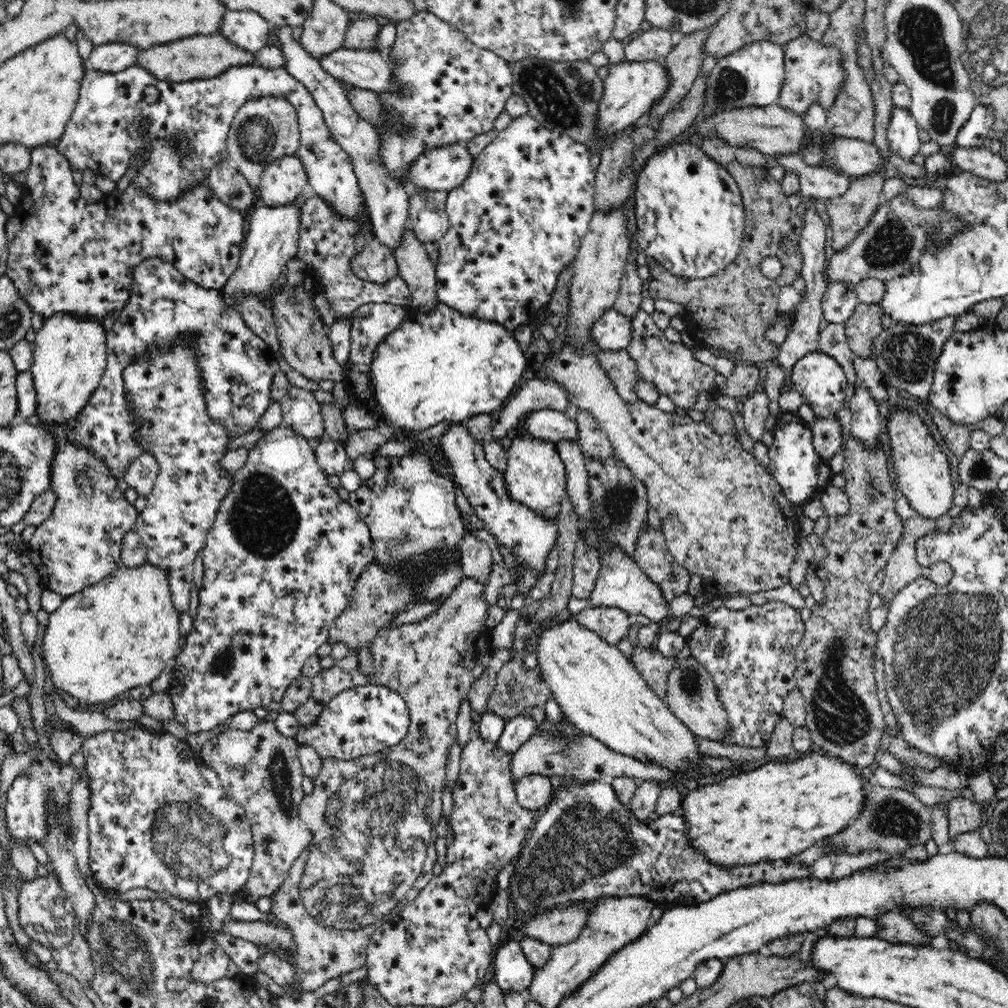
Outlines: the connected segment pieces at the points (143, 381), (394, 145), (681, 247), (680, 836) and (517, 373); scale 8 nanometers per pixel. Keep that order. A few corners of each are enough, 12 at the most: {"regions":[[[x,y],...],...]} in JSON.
{"regions":[[[194,337],[123,370],[132,441],[159,469],[134,530],[190,608],[233,475]],[[435,14],[396,25],[380,93],[409,135],[380,156],[404,183],[426,149],[494,129],[510,64]],[[680,144],[639,170],[636,242],[672,274],[738,258],[738,183]],[[559,788],[513,863],[524,923],[576,901],[682,907],[809,878],[710,863],[682,816]],[[442,303],[374,352],[388,427],[496,416],[527,367],[513,332]]]}

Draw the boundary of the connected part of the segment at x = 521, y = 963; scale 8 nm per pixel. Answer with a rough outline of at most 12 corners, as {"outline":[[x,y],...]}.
{"outline":[[519,936],[497,947],[488,979],[505,998],[525,993],[535,971]]}

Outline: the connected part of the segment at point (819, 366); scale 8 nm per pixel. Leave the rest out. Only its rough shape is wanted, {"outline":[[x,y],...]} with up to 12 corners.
{"outline":[[821,351],[792,368],[792,390],[820,420],[838,418],[850,387]]}

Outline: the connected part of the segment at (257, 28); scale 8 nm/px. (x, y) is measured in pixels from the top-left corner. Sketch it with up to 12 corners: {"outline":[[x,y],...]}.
{"outline":[[226,9],[218,33],[254,55],[271,25],[254,11]]}

